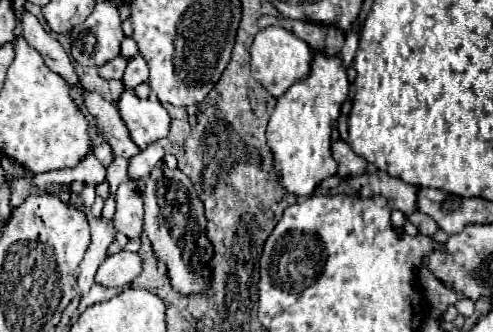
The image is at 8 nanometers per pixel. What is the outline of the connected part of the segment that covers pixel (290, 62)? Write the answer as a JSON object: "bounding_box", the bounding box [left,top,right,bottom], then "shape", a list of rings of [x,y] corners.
{"bounding_box":[250,27,312,97],"shape":[[[266,27],[258,31],[258,35],[254,37],[250,49],[250,73],[274,97],[284,95],[296,81],[306,79],[310,73],[310,63],[312,63],[310,47],[284,27]]]}

